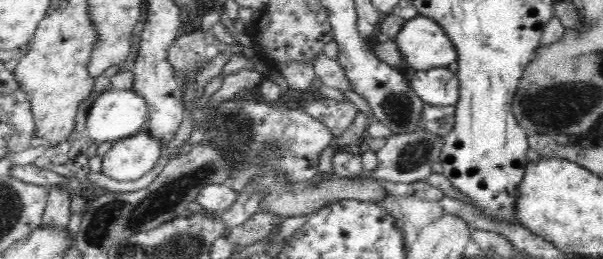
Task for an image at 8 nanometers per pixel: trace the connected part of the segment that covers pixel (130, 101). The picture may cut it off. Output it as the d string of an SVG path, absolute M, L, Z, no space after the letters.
M111 88L102 92L94 102L91 103L87 111L86 133L87 137L94 141L112 141L139 133L145 129L149 115L148 102L136 91L120 90L120 88Z

